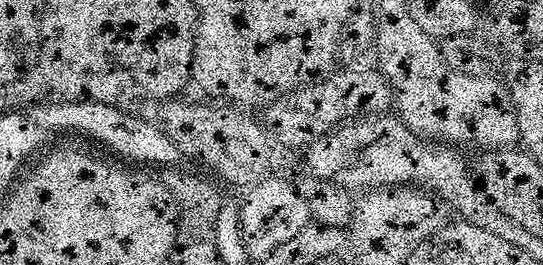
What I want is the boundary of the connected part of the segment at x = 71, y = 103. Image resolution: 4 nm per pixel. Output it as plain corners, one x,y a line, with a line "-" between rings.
61,100
60,103
47,101
33,104
28,114
33,121
47,133
54,129
74,129
85,131
92,139
105,143
116,155
124,159
133,159
136,163
176,163
182,156
178,145
166,137
166,133
155,122
143,119
140,115
131,115
120,105
110,103
93,103
83,100

